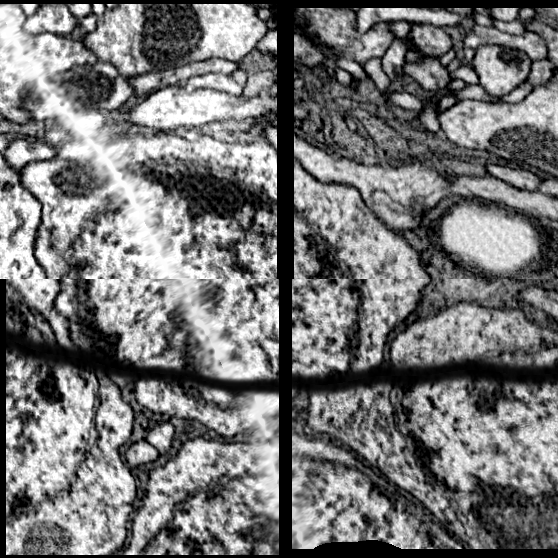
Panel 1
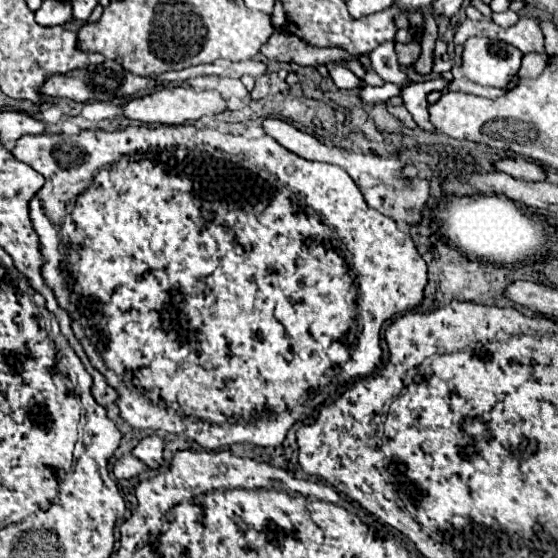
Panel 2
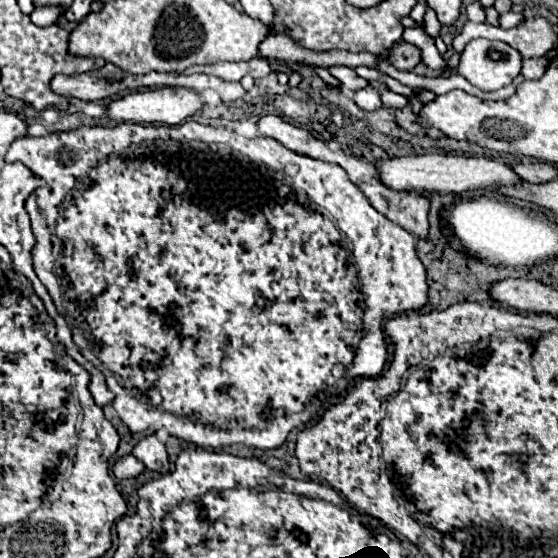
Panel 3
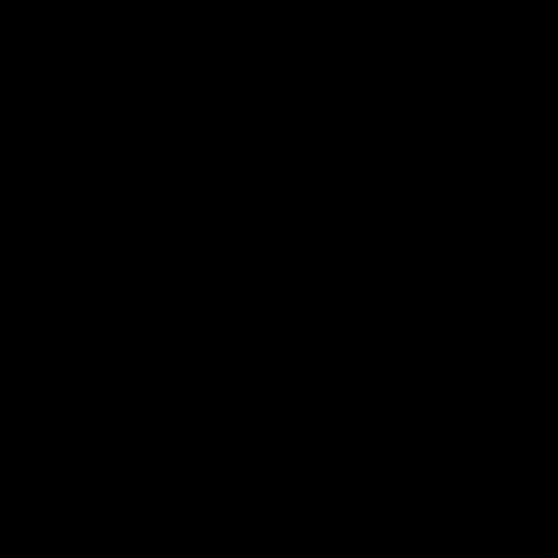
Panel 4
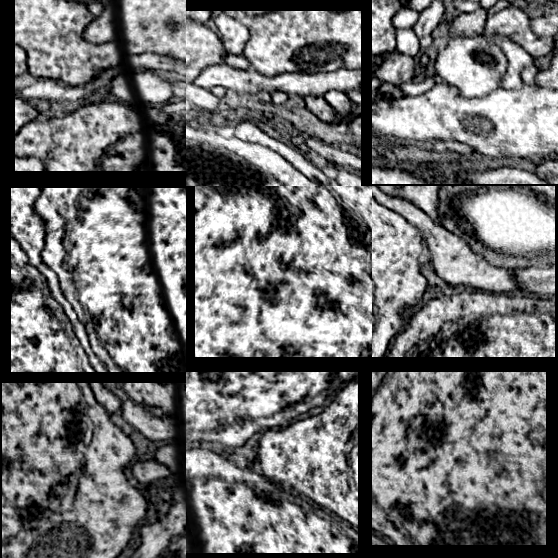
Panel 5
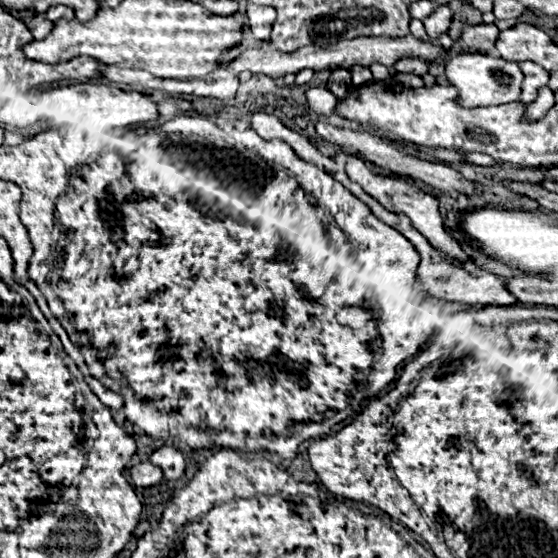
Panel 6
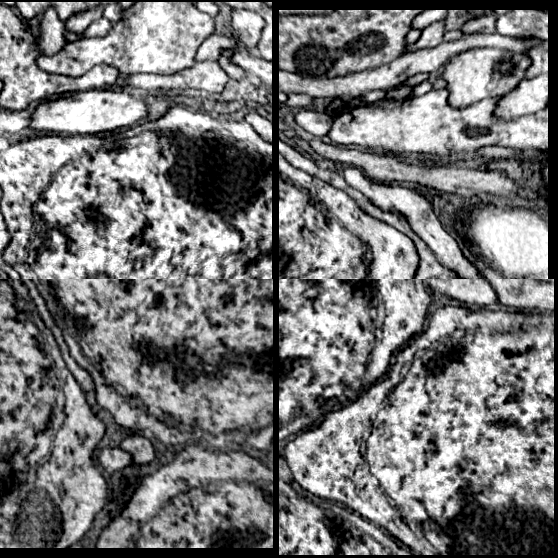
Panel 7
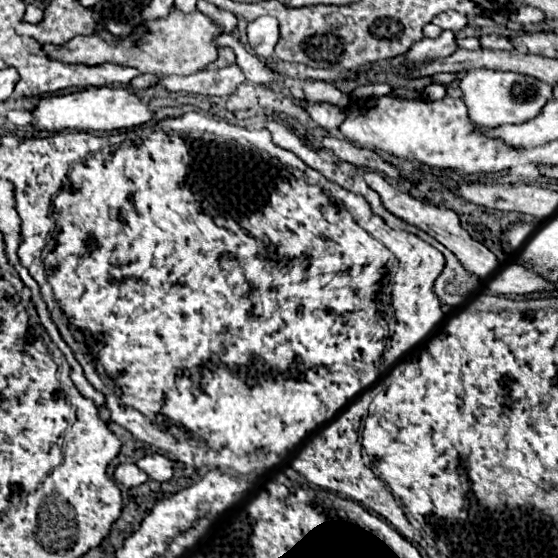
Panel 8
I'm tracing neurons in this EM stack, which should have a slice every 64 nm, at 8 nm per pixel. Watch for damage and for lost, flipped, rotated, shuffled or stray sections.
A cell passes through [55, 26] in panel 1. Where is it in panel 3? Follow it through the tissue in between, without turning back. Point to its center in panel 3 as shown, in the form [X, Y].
[44, 17]

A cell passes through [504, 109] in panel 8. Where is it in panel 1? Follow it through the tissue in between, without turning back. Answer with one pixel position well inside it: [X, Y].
[499, 69]

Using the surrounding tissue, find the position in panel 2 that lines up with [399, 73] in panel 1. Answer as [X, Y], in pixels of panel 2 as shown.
[390, 66]

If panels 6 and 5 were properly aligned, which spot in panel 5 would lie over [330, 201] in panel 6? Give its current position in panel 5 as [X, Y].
[340, 186]

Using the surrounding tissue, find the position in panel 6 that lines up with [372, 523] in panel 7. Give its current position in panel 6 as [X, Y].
[400, 524]

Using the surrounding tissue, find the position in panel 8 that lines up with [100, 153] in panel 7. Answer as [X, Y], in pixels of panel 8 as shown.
[115, 153]

